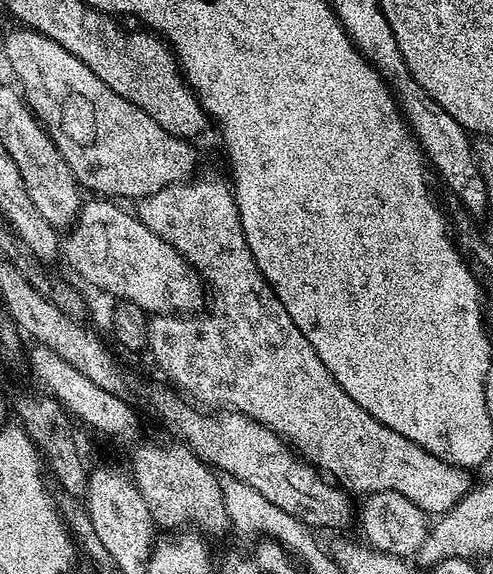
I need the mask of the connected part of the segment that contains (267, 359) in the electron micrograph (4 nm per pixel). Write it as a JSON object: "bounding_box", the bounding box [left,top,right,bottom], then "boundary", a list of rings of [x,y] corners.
{"bounding_box":[135,178,471,516],"boundary":[[[200,178],[176,182],[173,186],[165,186],[161,190],[156,190],[149,197],[140,199],[138,206],[141,207],[136,207],[135,210],[141,223],[149,228],[151,232],[155,232],[155,236],[159,236],[167,244],[175,247],[199,275],[200,281],[207,287],[207,309],[204,312],[198,312],[192,316],[159,314],[148,319],[147,350],[153,353],[153,358],[157,361],[158,368],[166,374],[162,375],[182,395],[188,396],[194,403],[200,404],[202,407],[232,408],[241,414],[247,415],[251,420],[263,424],[267,429],[274,430],[310,466],[316,468],[322,475],[328,476],[346,492],[352,492],[354,495],[357,493],[357,496],[374,494],[375,492],[399,492],[399,496],[405,496],[407,500],[411,500],[411,504],[415,504],[429,516],[440,516],[455,508],[461,498],[465,494],[468,494],[471,489],[471,483],[469,483],[470,471],[460,466],[452,466],[435,456],[431,456],[431,452],[419,448],[419,444],[407,440],[407,436],[399,436],[399,432],[395,432],[383,424],[379,424],[379,420],[375,420],[366,410],[359,408],[359,404],[355,404],[355,400],[351,400],[351,396],[347,396],[347,392],[343,392],[343,388],[339,388],[336,380],[325,371],[325,366],[319,360],[315,348],[311,348],[307,336],[303,336],[303,332],[299,332],[299,328],[295,328],[295,320],[291,320],[291,316],[287,316],[287,308],[283,308],[281,301],[274,296],[273,290],[269,286],[269,281],[259,272],[259,268],[251,256],[251,248],[243,236],[243,228],[241,227],[239,212],[237,211],[237,202],[233,199],[233,193],[230,187],[226,183],[224,186],[223,183],[212,182],[209,178]]]}

